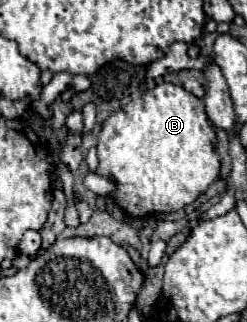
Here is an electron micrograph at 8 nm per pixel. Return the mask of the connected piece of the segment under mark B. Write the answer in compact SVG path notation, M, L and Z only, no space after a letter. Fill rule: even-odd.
M161 83L109 115L101 127L97 149L99 165L95 173L115 183L111 197L131 217L179 211L181 207L193 203L201 193L205 193L205 189L219 177L221 169L221 161L215 151L215 131L205 115L201 99L197 99L193 93L187 93L181 85L173 83Z

